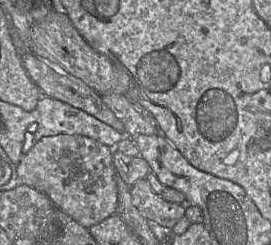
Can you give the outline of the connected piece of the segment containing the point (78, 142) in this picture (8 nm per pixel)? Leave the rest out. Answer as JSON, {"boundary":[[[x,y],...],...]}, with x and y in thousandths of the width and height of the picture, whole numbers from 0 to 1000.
{"boundary":[[[303,551],[151,563],[63,673],[74,755],[173,796],[210,853],[328,935],[428,869],[435,776],[417,608]]]}

